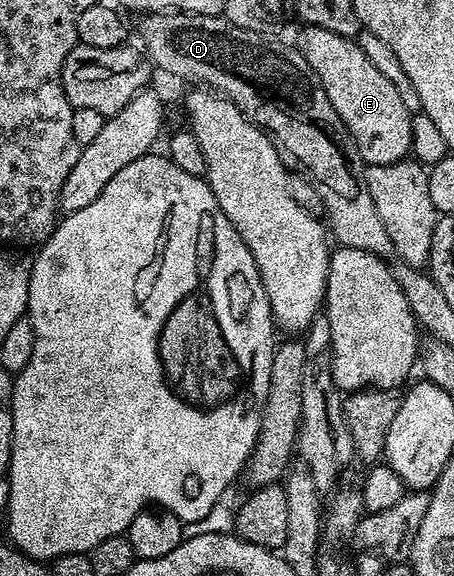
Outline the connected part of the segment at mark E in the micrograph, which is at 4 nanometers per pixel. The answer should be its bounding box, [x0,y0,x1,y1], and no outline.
[297,24,413,166]

